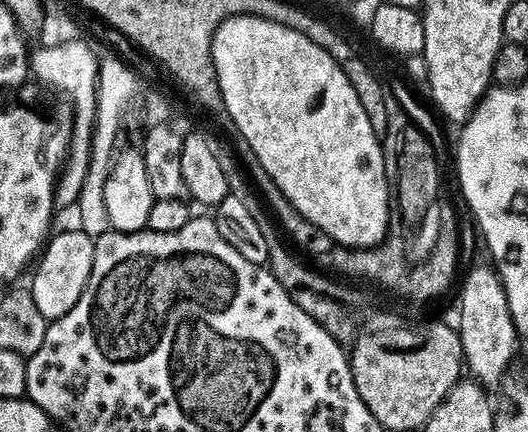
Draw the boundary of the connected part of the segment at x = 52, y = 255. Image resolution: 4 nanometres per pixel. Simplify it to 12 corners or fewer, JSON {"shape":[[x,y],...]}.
{"shape":[[81,230],[46,241],[29,281],[48,322],[73,310],[93,270]]}

